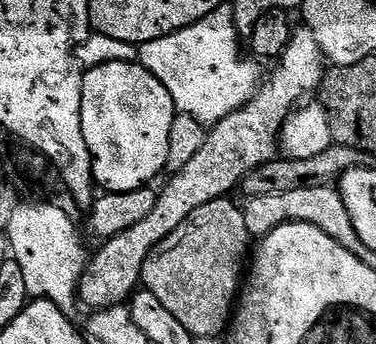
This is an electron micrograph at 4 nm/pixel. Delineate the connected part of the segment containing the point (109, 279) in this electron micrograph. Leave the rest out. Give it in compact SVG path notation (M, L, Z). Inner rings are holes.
M296 29L276 66L279 67L268 78L266 75L255 95L240 110L225 116L225 120L208 129L205 144L201 144L197 156L193 156L185 168L174 171L171 179L164 184L163 191L160 189L156 193L153 212L149 212L145 220L133 224L133 228L106 239L100 245L103 247L90 255L77 291L78 301L82 305L84 302L88 311L98 312L124 305L140 289L143 265L149 252L153 252L165 236L177 232L177 228L181 228L181 224L185 224L197 208L205 208L205 204L213 200L228 197L232 193L230 190L242 184L253 168L269 164L280 153L283 125L306 94L313 93L315 89L318 91L324 85L325 59L317 44L317 36L313 36L309 29Z

